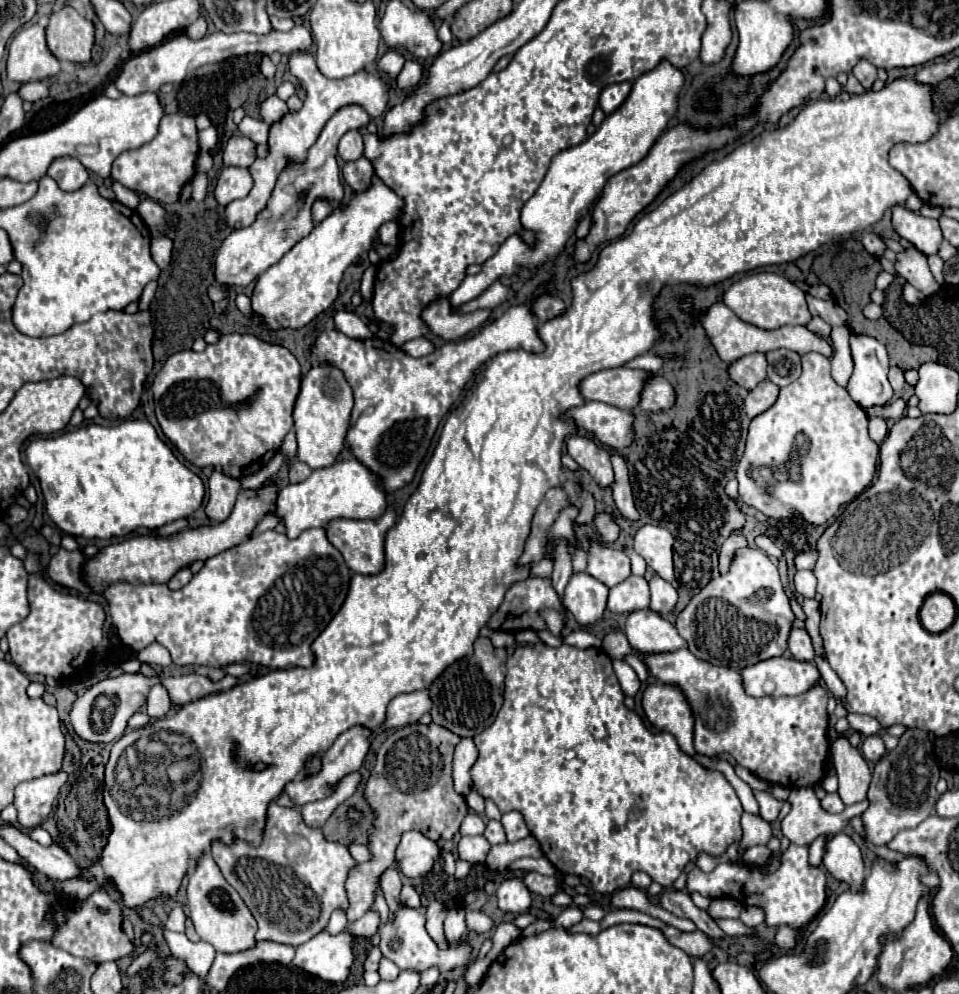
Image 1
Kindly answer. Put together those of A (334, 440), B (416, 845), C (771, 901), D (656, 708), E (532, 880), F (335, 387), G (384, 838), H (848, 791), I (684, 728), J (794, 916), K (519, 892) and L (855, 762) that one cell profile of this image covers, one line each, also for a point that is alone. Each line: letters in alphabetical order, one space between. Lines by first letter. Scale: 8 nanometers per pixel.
A F
B
C J
D I
E
G
H L
K

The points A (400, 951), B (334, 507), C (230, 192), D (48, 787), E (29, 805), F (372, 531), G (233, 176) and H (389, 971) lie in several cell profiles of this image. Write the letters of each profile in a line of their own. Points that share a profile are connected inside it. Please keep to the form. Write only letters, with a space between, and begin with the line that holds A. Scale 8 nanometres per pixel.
A
B
C G
D E
F
H

